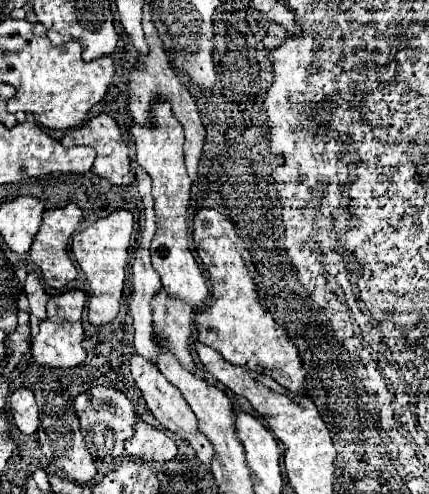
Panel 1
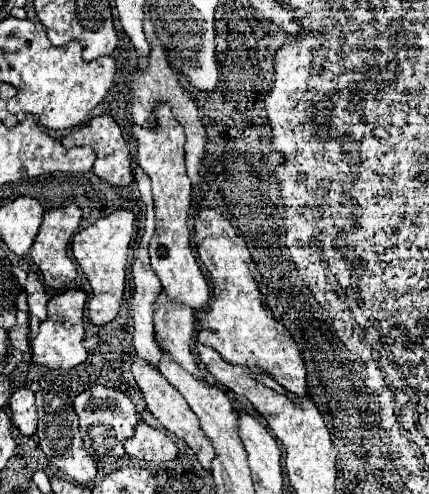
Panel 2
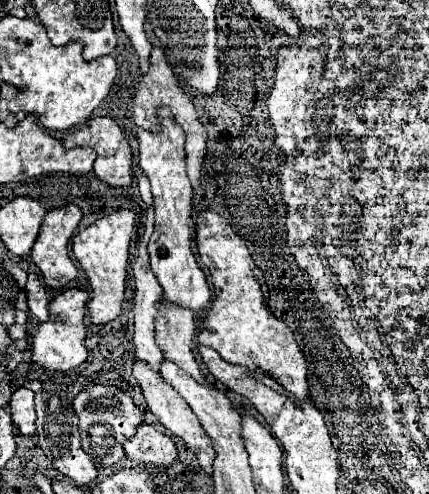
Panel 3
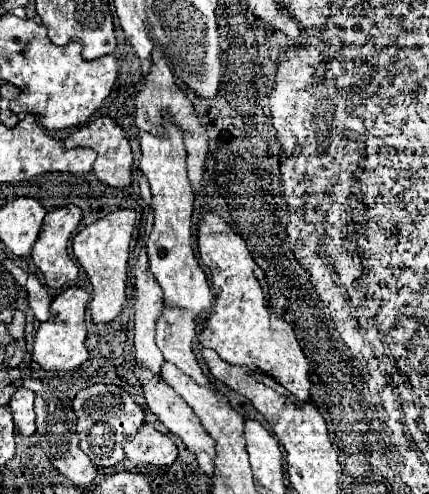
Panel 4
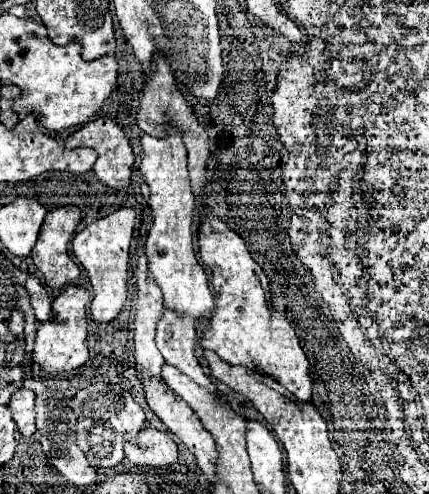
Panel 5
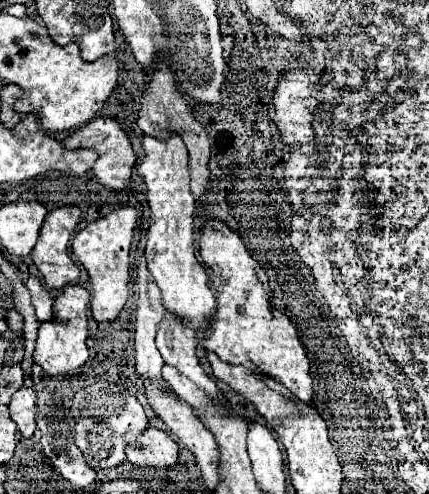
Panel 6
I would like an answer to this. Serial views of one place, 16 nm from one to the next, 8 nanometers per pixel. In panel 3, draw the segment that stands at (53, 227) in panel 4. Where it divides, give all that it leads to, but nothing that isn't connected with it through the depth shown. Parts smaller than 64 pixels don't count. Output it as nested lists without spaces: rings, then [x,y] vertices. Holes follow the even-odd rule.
[[[70,204],[70,207],[54,208],[54,210],[46,212],[46,216],[44,216],[40,234],[34,242],[30,256],[32,256],[34,264],[40,268],[40,272],[44,274],[44,282],[48,288],[64,288],[70,280],[74,280],[78,276],[78,268],[74,266],[74,262],[68,256],[68,240],[72,238],[74,230],[78,228],[80,218],[82,218],[82,212],[75,204]]]

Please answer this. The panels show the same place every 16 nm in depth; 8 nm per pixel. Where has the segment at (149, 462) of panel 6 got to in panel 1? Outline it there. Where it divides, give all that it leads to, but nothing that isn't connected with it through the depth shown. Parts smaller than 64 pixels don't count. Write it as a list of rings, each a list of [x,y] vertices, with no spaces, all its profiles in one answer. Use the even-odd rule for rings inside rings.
[[[144,420],[136,424],[134,436],[124,446],[130,458],[144,462],[170,462],[176,456],[176,442]]]

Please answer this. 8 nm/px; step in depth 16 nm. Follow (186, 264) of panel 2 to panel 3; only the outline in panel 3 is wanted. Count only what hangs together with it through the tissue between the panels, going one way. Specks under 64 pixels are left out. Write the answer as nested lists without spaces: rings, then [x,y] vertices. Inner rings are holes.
[[[168,108],[160,110],[162,132],[152,134],[142,128],[136,128],[136,136],[140,142],[140,168],[148,176],[152,184],[152,206],[154,206],[154,232],[148,242],[150,268],[158,278],[164,298],[170,304],[188,308],[194,316],[206,316],[212,304],[212,292],[206,282],[206,274],[198,266],[192,252],[192,232],[190,232],[190,216],[192,216],[192,186],[186,176],[186,150],[184,150],[184,132],[172,120]]]

